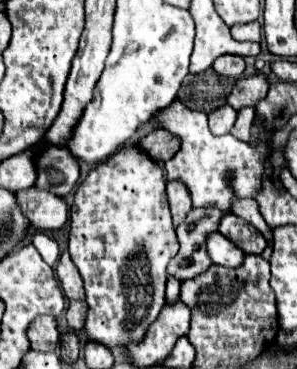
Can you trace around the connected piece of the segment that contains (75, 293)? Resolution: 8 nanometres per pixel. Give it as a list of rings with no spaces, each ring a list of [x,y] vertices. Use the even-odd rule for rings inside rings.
[[[65,252],[59,260],[57,260],[57,278],[61,282],[61,288],[65,292],[67,298],[85,298],[83,294],[83,280],[79,278],[79,270],[73,264],[71,256]]]

